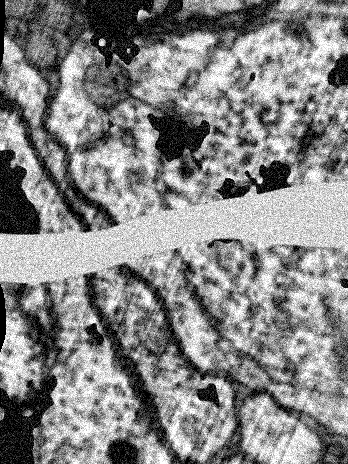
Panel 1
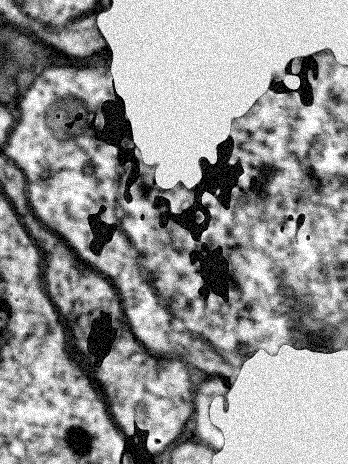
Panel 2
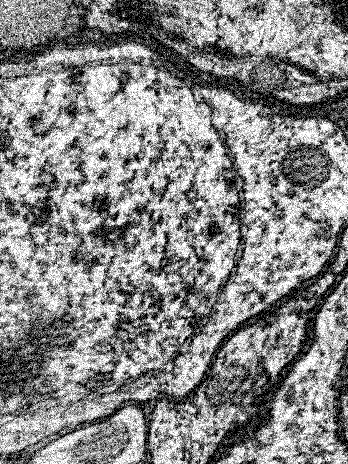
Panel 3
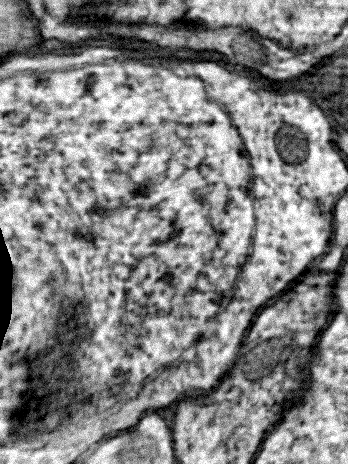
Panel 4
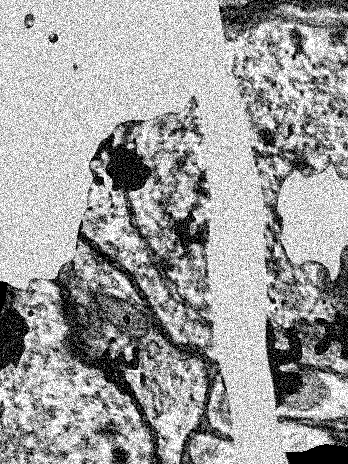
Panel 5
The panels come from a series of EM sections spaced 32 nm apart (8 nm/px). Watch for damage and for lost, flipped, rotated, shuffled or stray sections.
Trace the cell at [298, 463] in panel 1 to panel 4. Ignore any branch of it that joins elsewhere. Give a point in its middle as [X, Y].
[127, 462]

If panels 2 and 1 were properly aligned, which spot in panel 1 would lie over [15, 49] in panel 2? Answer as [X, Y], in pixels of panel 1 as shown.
[55, 12]

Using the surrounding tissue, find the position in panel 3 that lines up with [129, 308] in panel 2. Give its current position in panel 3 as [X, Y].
[207, 359]

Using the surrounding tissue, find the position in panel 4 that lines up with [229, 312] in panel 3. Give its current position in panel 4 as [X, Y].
[252, 290]

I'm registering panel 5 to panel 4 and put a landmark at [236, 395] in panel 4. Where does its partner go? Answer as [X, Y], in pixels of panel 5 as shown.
[152, 349]

